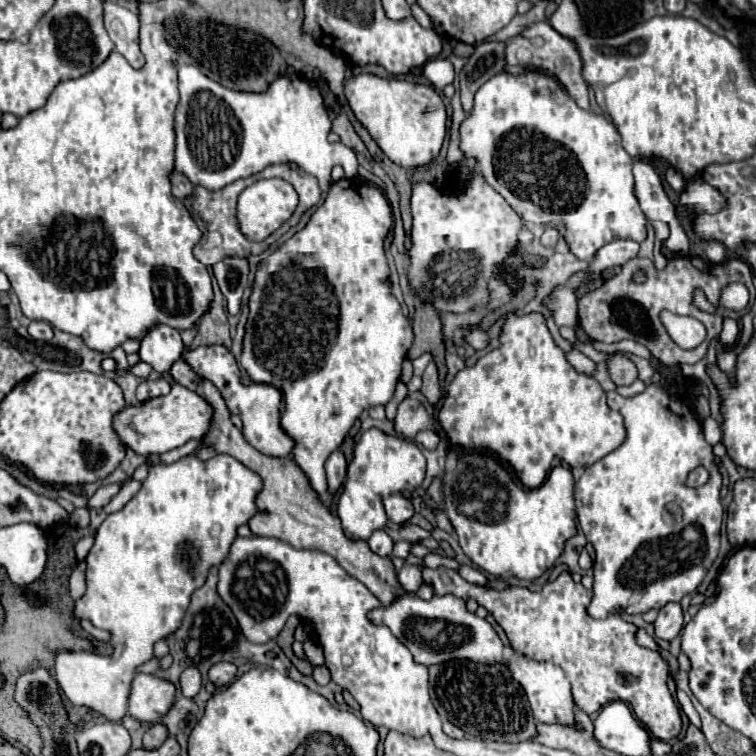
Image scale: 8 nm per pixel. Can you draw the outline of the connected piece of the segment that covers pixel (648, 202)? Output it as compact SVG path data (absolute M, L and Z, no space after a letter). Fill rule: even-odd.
M635 161L633 163L633 177L635 177L635 195L639 199L641 211L645 213L645 217L651 221L667 221L669 225L677 225L677 215L673 213L675 209L671 209L671 201L663 191L661 185L661 177L657 175L657 171L645 163L645 161Z

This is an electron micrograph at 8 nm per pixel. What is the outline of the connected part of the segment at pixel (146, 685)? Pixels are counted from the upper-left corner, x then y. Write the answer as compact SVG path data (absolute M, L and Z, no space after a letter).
M139 673L129 693L129 713L139 721L159 723L175 703L175 685L157 675Z

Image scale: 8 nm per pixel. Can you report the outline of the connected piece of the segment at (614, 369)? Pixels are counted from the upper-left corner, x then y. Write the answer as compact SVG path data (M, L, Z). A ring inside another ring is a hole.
M623 353L609 355L607 369L609 369L609 377L615 385L631 385L637 379L635 363L629 357L625 357Z

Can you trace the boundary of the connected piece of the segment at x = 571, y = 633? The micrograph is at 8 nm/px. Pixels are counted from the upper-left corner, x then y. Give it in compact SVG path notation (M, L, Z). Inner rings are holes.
M423 569L423 579L425 583L435 585L437 595L451 593L461 599L475 599L479 605L483 605L499 623L499 627L505 631L507 639L511 641L511 647L519 653L523 653L529 659L535 661L551 661L553 665L563 667L567 673L571 685L573 685L573 699L579 709L585 713L597 713L601 707L605 707L611 701L625 701L631 705L633 713L637 719L649 729L651 735L655 735L661 741L669 741L679 735L681 731L681 715L679 707L673 701L669 689L667 689L667 675L669 675L669 665L661 657L659 651L651 651L645 647L639 647L635 643L635 631L637 627L623 621L619 613L611 613L605 619L593 619L587 615L587 607L591 603L591 591L587 591L581 583L575 583L571 573L561 573L555 581L547 581L543 585L541 593L533 593L525 587L511 587L511 589L489 589L489 587L479 587L473 583L467 583L457 571L453 569Z

